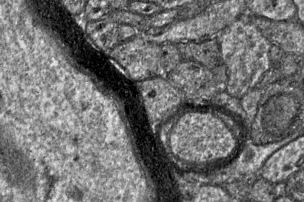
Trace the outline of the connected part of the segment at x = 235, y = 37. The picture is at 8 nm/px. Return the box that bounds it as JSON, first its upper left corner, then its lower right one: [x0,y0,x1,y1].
[217,17,272,99]

